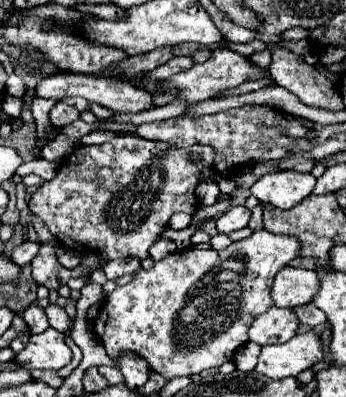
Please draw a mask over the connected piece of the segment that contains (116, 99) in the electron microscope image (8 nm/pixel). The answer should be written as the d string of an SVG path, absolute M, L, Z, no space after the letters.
M52 73L48 77L42 77L42 83L36 87L36 95L44 99L64 99L70 95L84 97L86 101L94 101L114 113L142 113L154 107L152 95L144 89L136 89L134 85L128 85L128 81L120 77L92 77L92 75L82 75L82 73Z

